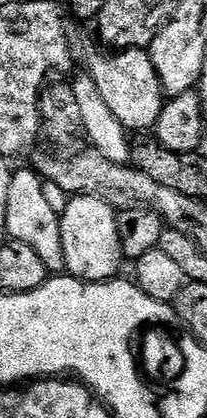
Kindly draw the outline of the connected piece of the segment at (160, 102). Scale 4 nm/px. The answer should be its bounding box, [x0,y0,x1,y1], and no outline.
[89,49,165,132]

